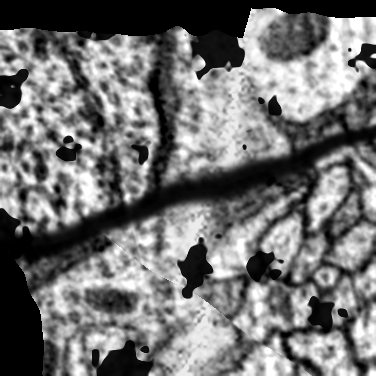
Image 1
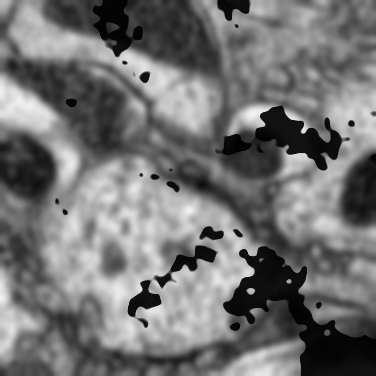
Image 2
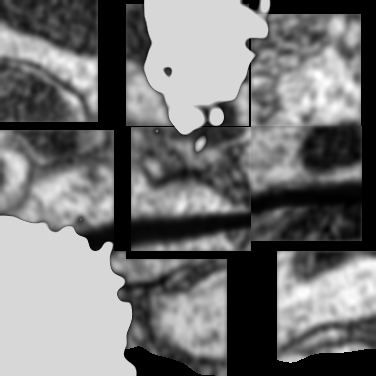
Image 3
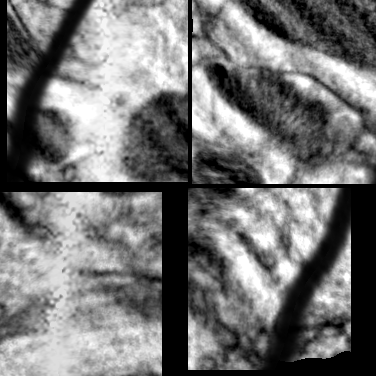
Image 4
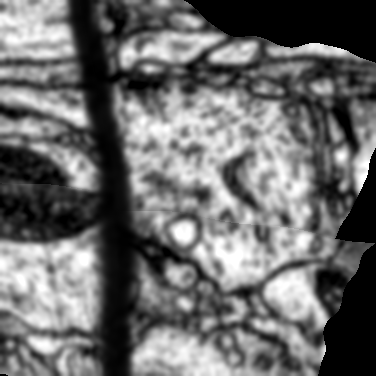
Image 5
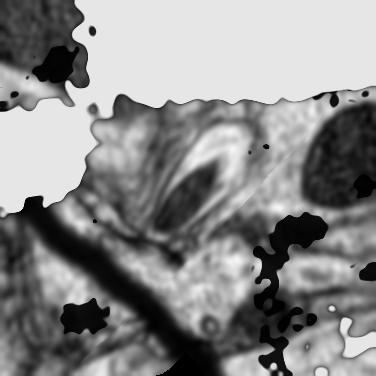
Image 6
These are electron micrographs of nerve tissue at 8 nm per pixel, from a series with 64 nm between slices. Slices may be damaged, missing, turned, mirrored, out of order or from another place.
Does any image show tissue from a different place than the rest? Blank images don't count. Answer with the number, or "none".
1

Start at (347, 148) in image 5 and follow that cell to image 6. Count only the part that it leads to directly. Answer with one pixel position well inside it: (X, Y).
(11, 304)

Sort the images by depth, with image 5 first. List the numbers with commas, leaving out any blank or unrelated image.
5, 6, 4, 2, 3

